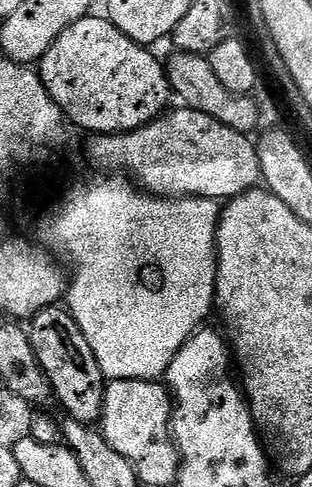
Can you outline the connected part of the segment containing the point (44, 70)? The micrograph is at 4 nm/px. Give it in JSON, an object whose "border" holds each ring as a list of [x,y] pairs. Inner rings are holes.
{"border":[[[89,17],[70,25],[70,29],[66,29],[62,37],[50,45],[50,49],[38,60],[38,74],[71,126],[73,123],[84,131],[96,131],[92,133],[97,136],[118,135],[137,131],[169,110],[168,72],[165,64],[161,60],[159,63],[148,51],[151,50],[147,46],[130,41],[130,37],[126,37],[126,33],[122,33],[111,19]]]}

